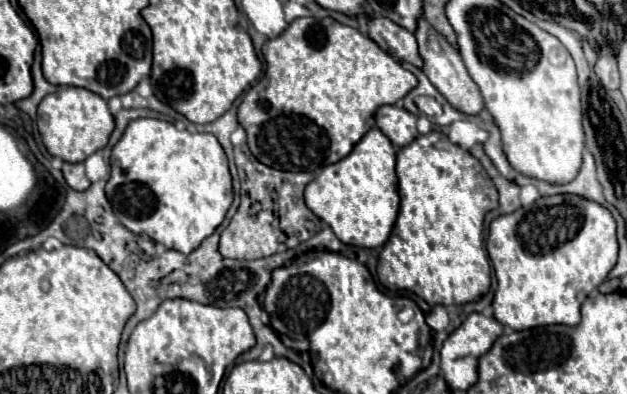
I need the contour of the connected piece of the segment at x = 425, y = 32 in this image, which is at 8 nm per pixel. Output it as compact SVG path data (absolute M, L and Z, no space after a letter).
M419 20L419 30L415 32L415 38L419 42L419 54L423 58L423 72L427 74L427 78L431 80L431 84L445 96L445 100L457 108L463 114L481 114L483 110L483 96L479 92L479 86L473 82L473 78L469 76L461 54L457 50L453 50L453 46L425 20Z

